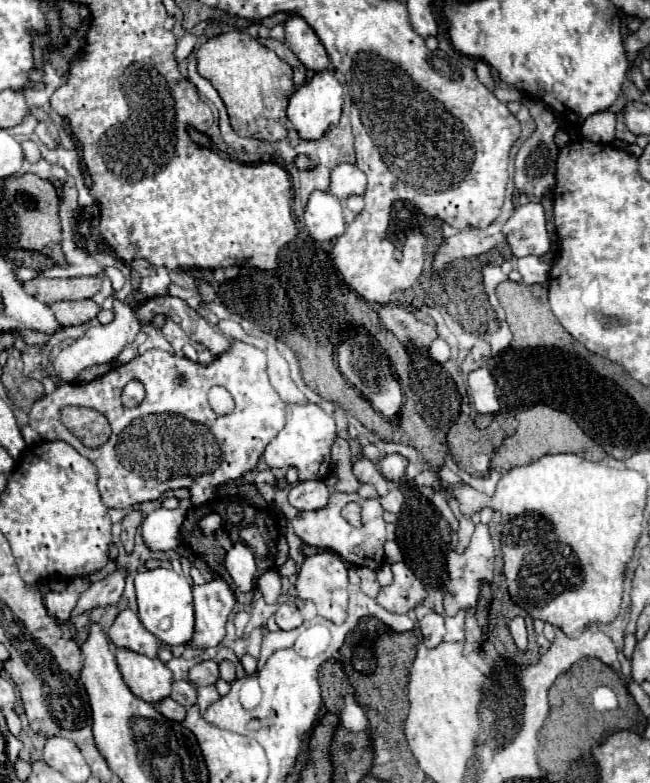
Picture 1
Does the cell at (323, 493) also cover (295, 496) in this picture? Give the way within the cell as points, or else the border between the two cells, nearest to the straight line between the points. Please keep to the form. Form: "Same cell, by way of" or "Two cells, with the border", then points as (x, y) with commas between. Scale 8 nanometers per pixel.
Same cell, by way of (297, 503), (292, 498)

